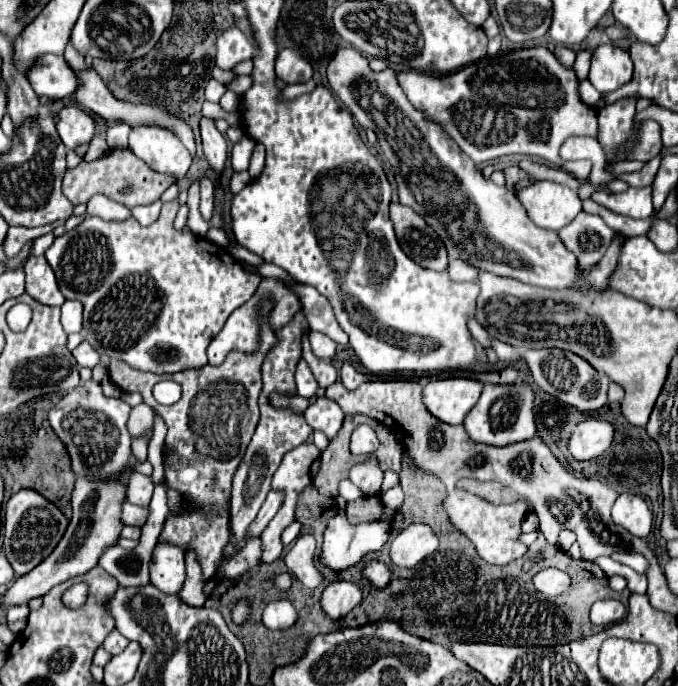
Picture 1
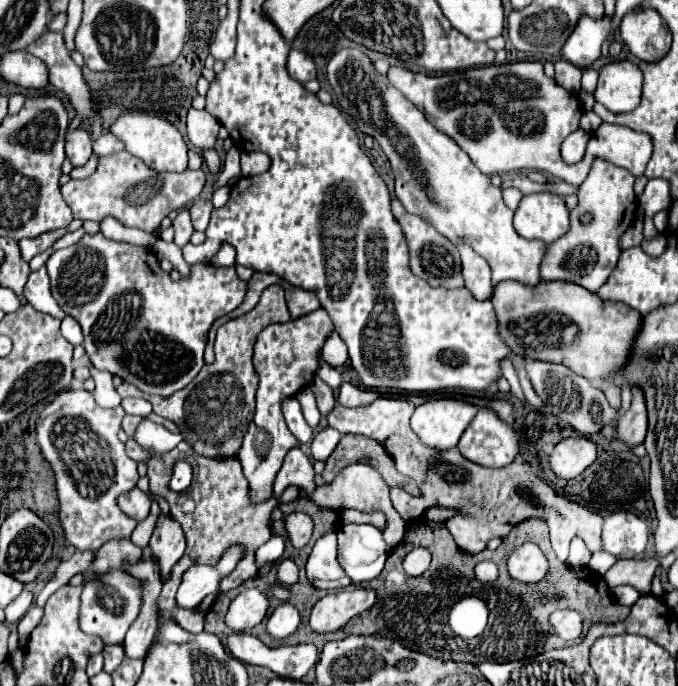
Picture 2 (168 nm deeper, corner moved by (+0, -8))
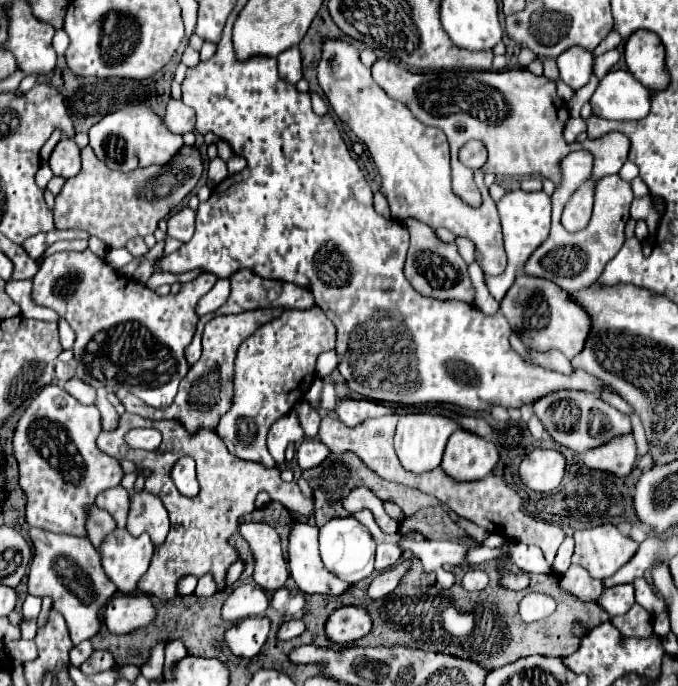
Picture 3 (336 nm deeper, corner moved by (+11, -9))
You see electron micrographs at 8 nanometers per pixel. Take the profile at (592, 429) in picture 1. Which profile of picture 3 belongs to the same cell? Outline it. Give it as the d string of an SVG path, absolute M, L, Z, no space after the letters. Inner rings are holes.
M533 449L519 465L519 477L535 493L549 493L559 487L565 473L565 457L555 449Z

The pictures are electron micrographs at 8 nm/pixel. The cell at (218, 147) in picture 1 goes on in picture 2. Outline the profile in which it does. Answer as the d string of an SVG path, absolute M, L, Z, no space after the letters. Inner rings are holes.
M188 110L188 138L196 148L214 148L218 130L220 122L212 114L208 114L206 110Z

